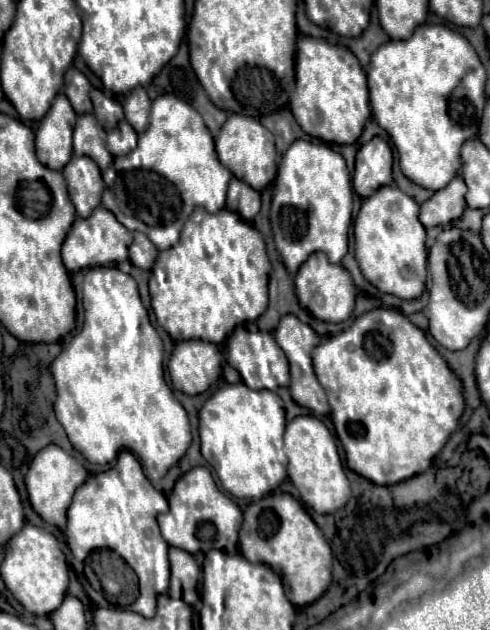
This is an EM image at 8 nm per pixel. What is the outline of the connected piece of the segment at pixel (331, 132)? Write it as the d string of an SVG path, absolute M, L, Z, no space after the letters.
M299 37L296 44L295 93L291 95L289 107L301 129L327 143L355 143L363 131L363 125L371 117L369 89L365 107L365 73L357 57L345 49L331 45L327 39Z

